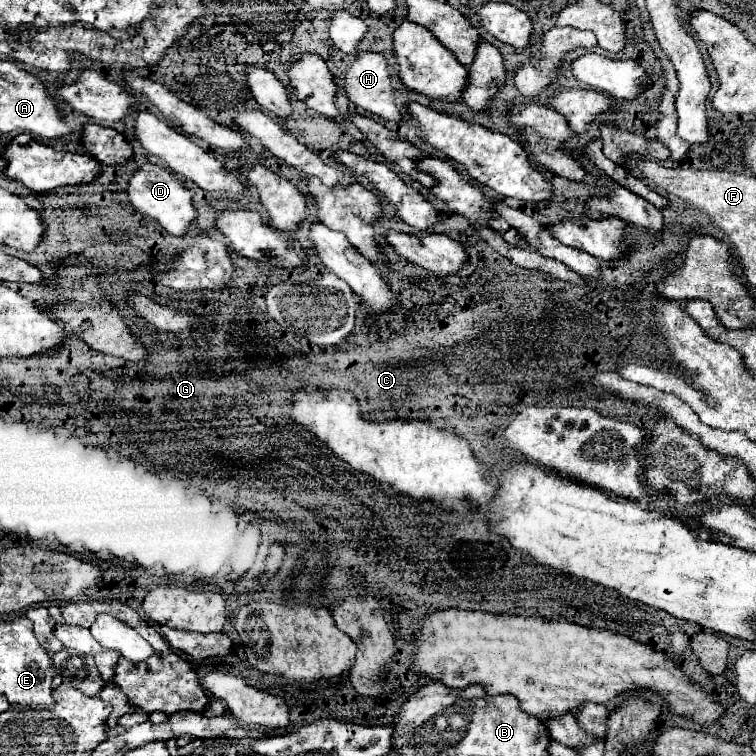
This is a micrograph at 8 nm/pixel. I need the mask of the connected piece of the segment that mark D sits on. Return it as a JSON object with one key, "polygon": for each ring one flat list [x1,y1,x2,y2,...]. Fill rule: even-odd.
{"polygon":[[145,164,133,174,133,178,129,182,127,198,133,208,155,218,173,236,185,236,189,226,197,218,197,210,193,206,193,198,191,198,189,190,185,188,185,182,181,178,177,178,169,168,163,168,157,164]]}

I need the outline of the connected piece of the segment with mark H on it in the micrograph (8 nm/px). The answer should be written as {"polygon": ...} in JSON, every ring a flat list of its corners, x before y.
{"polygon":[[361,52,357,58,351,60,351,66,347,68,347,74,345,74,345,92,349,96,349,100,353,104,357,104,359,108,383,118,383,120,389,120,389,122,401,122,403,120,403,114,401,110,395,106,393,102,393,84,391,84,391,74,389,74,389,68,387,68,387,62,381,54,375,54,375,52]]}

